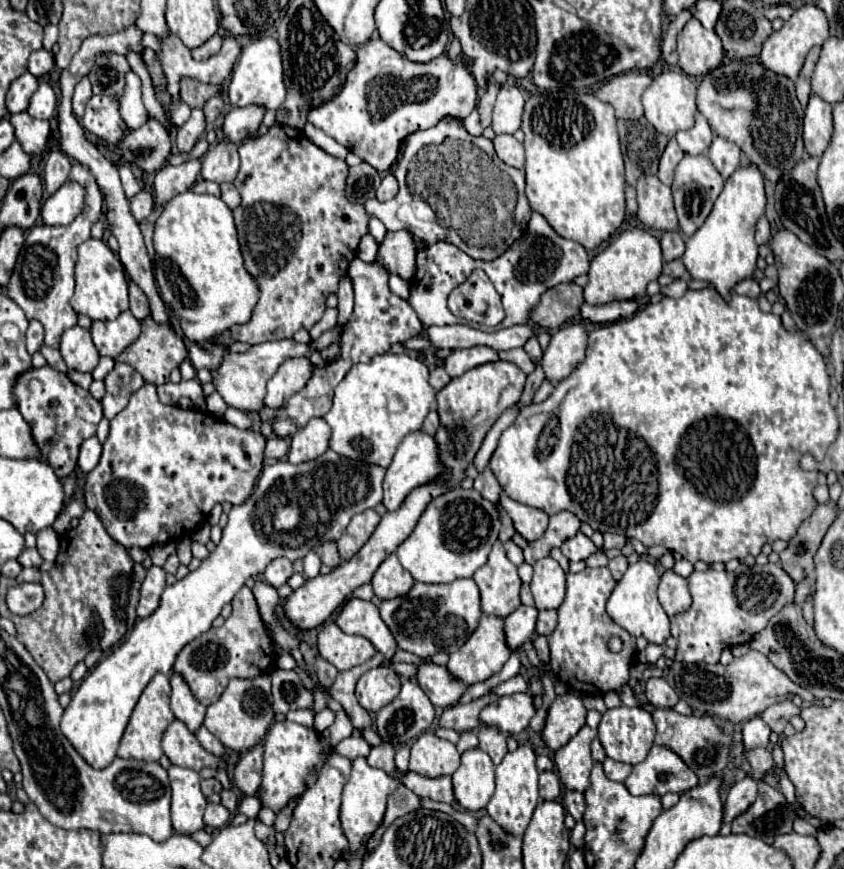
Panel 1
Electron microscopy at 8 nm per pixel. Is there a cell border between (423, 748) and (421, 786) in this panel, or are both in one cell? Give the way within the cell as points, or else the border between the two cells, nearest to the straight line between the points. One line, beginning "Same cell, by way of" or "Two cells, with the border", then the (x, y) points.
Two cells, with the border (408, 771), (412, 771), (413, 773), (417, 773), (417, 775), (422, 775), (423, 777), (430, 778), (452, 776)

